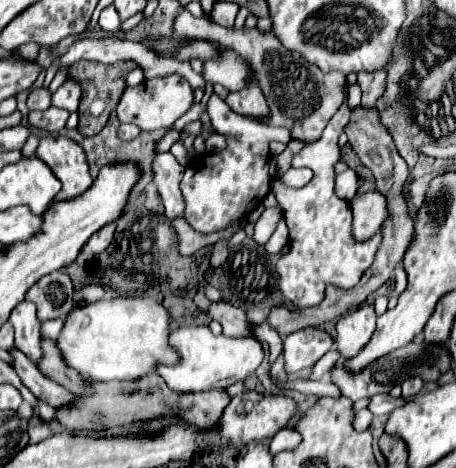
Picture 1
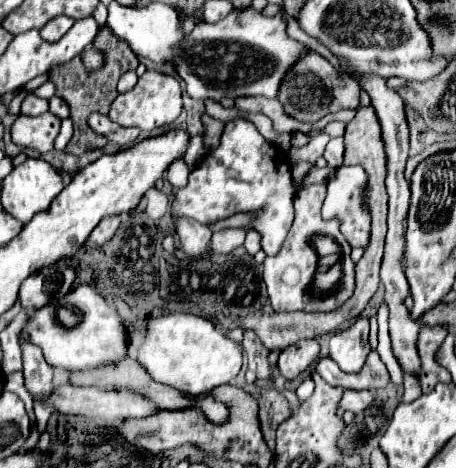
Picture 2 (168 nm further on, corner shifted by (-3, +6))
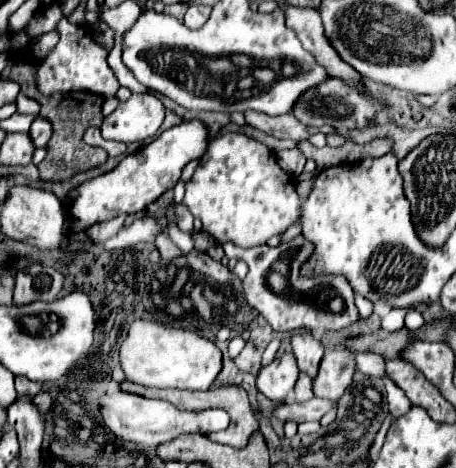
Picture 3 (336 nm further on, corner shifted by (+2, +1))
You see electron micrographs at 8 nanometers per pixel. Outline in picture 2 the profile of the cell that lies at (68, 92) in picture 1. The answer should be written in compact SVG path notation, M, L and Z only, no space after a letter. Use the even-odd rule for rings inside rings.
M50 98L50 102L48 102L50 106L48 106L48 112L50 114L56 114L60 120L66 120L68 116L70 116L70 110L68 110L68 104L62 100L62 98Z

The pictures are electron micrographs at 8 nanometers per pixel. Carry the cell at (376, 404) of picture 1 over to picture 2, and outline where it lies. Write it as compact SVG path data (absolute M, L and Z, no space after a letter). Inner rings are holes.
M346 390L346 392L342 394L340 408L358 414L358 410L370 406L370 402L372 402L372 394L370 394L368 390Z

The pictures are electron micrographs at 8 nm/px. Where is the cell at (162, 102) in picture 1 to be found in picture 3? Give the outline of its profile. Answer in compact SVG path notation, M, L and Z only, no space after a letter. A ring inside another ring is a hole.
M133 93L111 115L103 119L101 133L105 139L133 143L153 137L165 119L165 105L153 93Z

